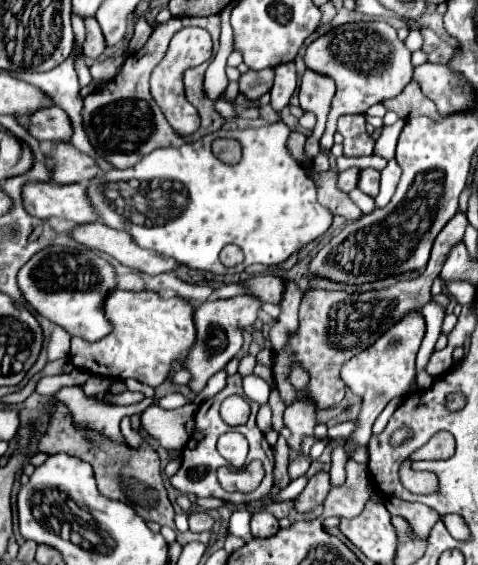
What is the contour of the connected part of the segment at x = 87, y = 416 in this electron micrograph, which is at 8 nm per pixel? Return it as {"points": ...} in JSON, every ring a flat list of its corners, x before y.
{"points":[[64,386,54,396,70,408,78,424,86,424,90,426,90,430,100,432,120,444,126,442,120,432,120,420,128,414,142,413,156,400,155,397,144,398,132,406,114,406,114,404,98,402,90,396,84,396,84,392,78,386]]}

